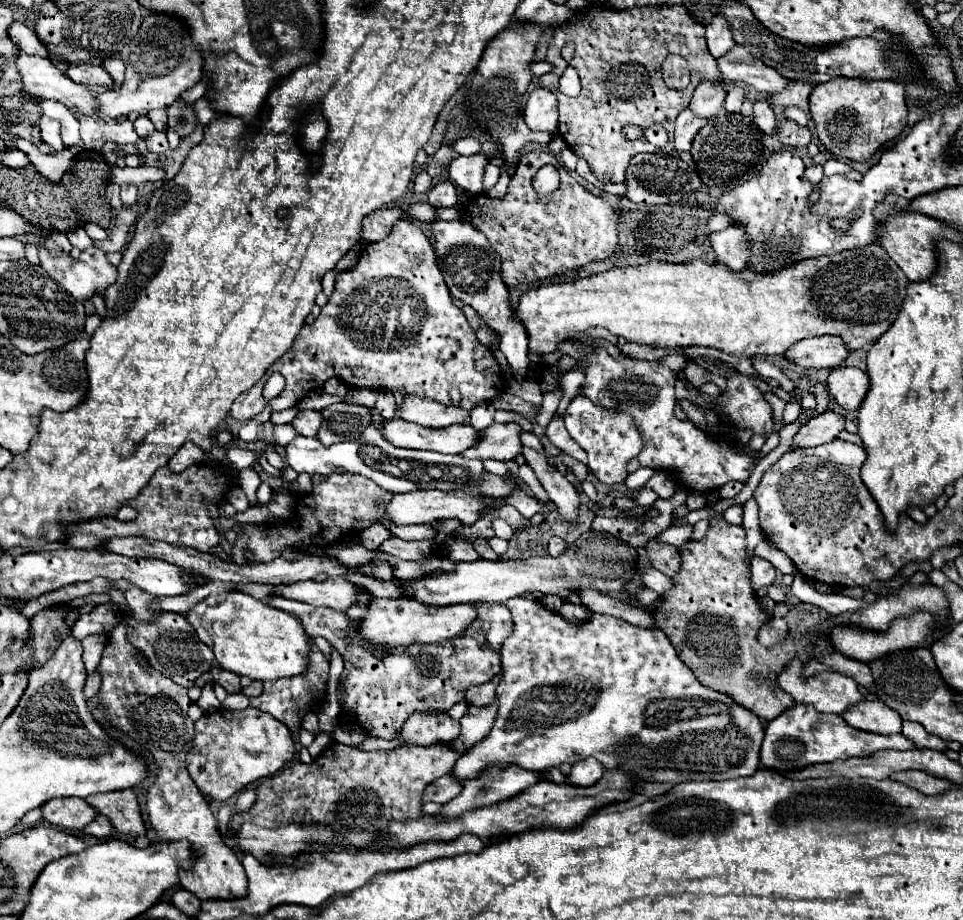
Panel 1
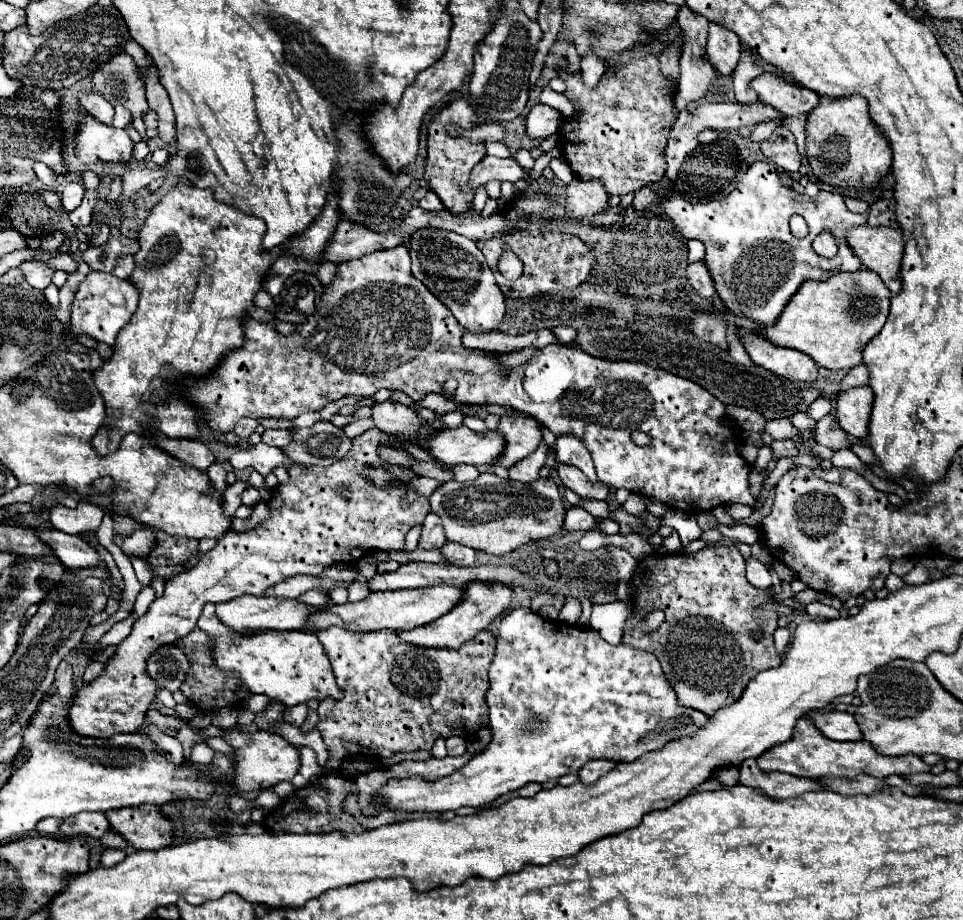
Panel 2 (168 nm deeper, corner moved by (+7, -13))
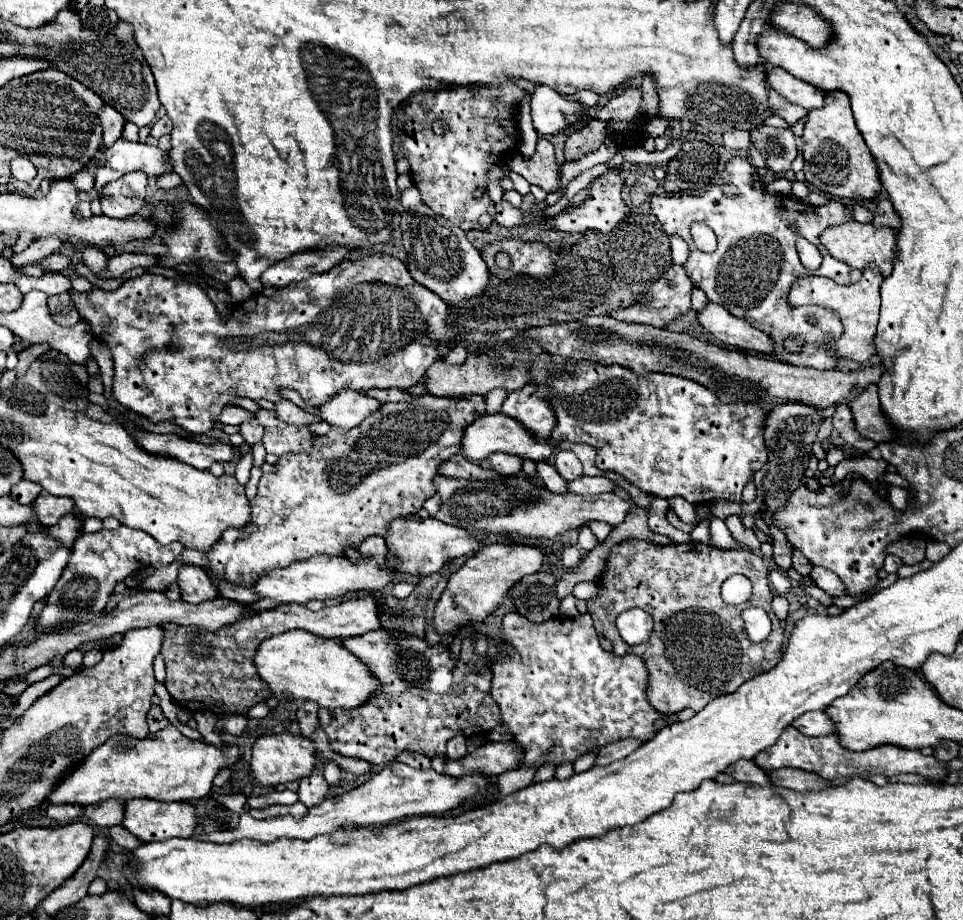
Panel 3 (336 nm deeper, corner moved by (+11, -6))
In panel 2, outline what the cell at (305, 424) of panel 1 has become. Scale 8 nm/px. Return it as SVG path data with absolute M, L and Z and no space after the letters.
M266 429L264 435L262 435L262 441L266 445L286 447L288 443L292 443L292 433L288 429Z

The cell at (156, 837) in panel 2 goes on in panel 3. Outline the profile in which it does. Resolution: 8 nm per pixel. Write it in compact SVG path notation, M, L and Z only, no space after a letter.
M128 800L122 826L142 842L190 838L196 828L196 808L190 802L162 804L158 800Z

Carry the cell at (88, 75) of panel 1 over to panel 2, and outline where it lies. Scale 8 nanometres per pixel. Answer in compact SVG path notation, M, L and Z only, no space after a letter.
M90 91L90 93L82 93L78 97L78 103L92 115L96 117L98 121L110 125L112 123L112 117L114 117L114 107L108 99L104 99L104 95L96 93L96 91Z

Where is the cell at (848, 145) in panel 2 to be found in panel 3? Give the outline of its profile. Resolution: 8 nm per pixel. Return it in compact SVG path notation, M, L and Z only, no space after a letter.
M828 92L824 108L810 110L802 136L802 156L806 182L824 194L836 198L864 198L872 200L880 194L882 184L876 162L854 124L850 98L844 92Z

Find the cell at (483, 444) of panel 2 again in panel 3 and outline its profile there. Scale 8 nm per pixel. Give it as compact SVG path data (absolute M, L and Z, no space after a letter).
M498 412L498 414L480 416L474 424L470 424L466 428L464 440L462 440L462 456L468 458L470 462L480 462L480 460L488 458L494 452L506 452L506 454L514 454L514 456L520 456L520 458L540 462L540 460L548 460L554 454L554 444L550 440L536 438L518 420Z

